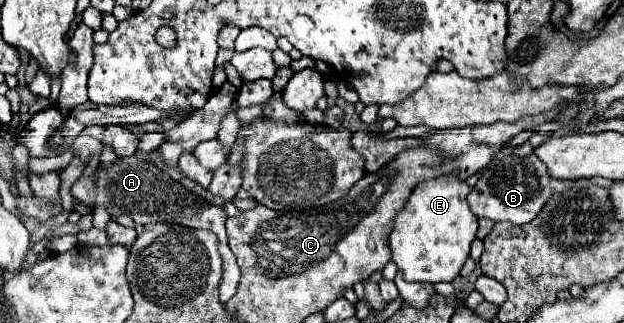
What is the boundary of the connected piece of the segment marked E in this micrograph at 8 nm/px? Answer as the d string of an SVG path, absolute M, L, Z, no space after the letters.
M453 174L439 176L421 182L397 212L389 232L389 248L391 260L407 282L453 282L459 276L477 234L477 216L465 200L469 192L471 188Z

